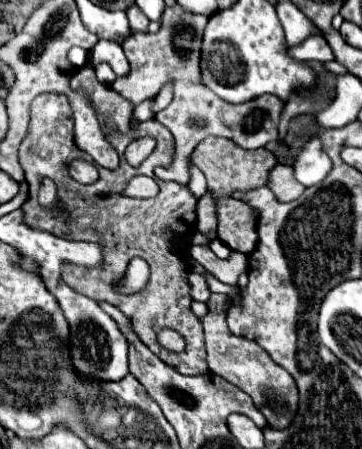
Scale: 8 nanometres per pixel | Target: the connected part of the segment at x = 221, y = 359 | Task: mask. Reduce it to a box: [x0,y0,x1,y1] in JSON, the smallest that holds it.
[201,295,299,429]

